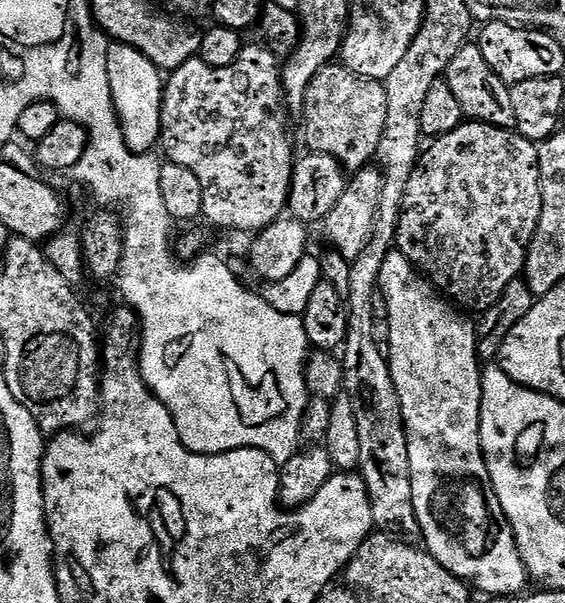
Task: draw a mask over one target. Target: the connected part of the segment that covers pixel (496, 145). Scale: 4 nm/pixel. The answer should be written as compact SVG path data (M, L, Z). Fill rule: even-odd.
M465 123L460 125L454 131L435 138L429 145L432 146L429 149L427 146L421 152L416 162L416 169L410 175L410 183L406 183L404 202L402 203L402 211L400 212L400 222L398 223L398 231L396 232L395 248L399 249L402 255L406 255L406 259L410 259L410 263L415 269L423 274L427 280L431 281L433 286L449 302L455 303L464 311L473 309L473 314L479 315L485 313L490 307L494 307L494 303L498 303L502 291L506 291L506 287L510 287L510 283L517 280L523 274L524 260L528 254L528 248L532 242L534 231L538 227L538 219L542 215L540 154L537 146L533 142L526 140L522 134L512 129L499 129L496 125L481 125L479 123Z

